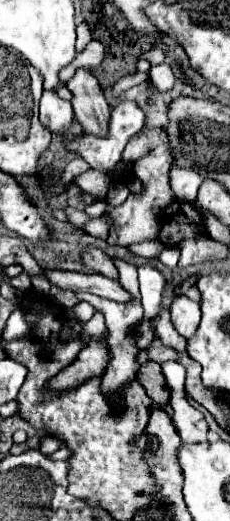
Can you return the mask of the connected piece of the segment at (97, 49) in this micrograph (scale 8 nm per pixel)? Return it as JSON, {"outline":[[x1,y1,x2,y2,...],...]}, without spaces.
{"outline":[[91,41,85,51,82,51,77,54,75,61,72,62,72,66,83,67,83,69,93,69,97,67,105,57,105,49,99,41]]}

